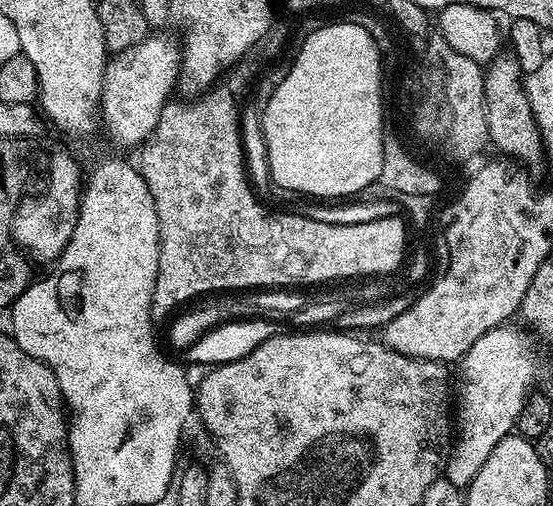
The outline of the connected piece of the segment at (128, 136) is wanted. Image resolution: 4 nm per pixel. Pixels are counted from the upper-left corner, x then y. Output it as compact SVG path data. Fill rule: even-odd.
M147 36L143 42L136 44L123 54L111 57L106 63L104 72L104 84L102 85L102 100L100 103L100 126L106 134L118 146L141 147L142 143L150 137L160 120L160 112L167 102L171 101L170 94L176 90L176 81L180 76L180 54L166 38L154 38Z

